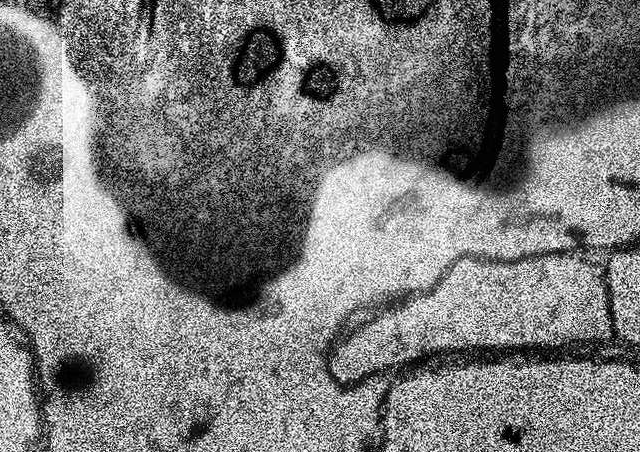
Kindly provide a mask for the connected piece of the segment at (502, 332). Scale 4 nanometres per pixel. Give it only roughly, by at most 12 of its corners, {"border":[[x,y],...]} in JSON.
{"border":[[579,254],[461,256],[328,353],[355,386],[454,350],[616,335]]}

